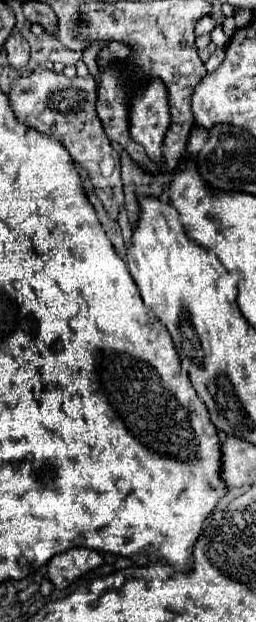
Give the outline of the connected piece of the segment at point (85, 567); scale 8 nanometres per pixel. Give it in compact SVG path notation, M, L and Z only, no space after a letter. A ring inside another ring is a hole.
M71 548L67 552L61 552L51 558L47 564L47 578L51 584L59 590L67 588L75 578L89 572L91 568L99 566L103 562L103 556L89 548Z

